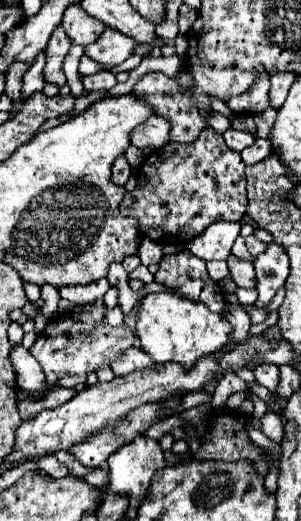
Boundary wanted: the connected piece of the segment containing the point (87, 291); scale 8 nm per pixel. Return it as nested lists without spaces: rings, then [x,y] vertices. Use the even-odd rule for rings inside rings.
[[[99,279],[95,283],[89,283],[89,285],[83,285],[83,287],[61,287],[59,289],[59,295],[63,299],[69,299],[71,303],[79,305],[79,303],[91,303],[99,297],[103,297],[109,289],[109,281],[107,279]]]

